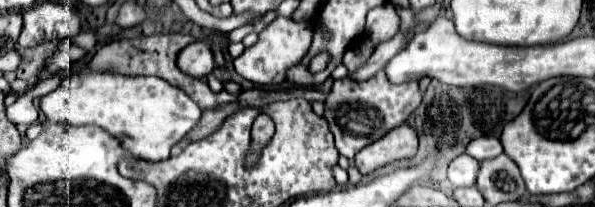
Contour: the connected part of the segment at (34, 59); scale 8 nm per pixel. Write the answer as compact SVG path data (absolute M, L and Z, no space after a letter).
M54 40L54 42L42 42L40 46L34 46L34 48L20 48L18 46L18 54L22 56L22 62L20 62L18 70L16 70L18 78L28 80L30 84L36 84L38 76L40 76L40 70L46 64L46 58L56 48L58 48L58 40Z

